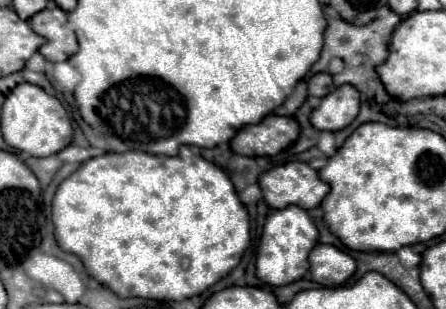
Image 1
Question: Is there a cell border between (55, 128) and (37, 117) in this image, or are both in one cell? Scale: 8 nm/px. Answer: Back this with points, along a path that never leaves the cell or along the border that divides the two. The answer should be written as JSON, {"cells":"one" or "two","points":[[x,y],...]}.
{"cells":"one","points":[[49,120]]}

